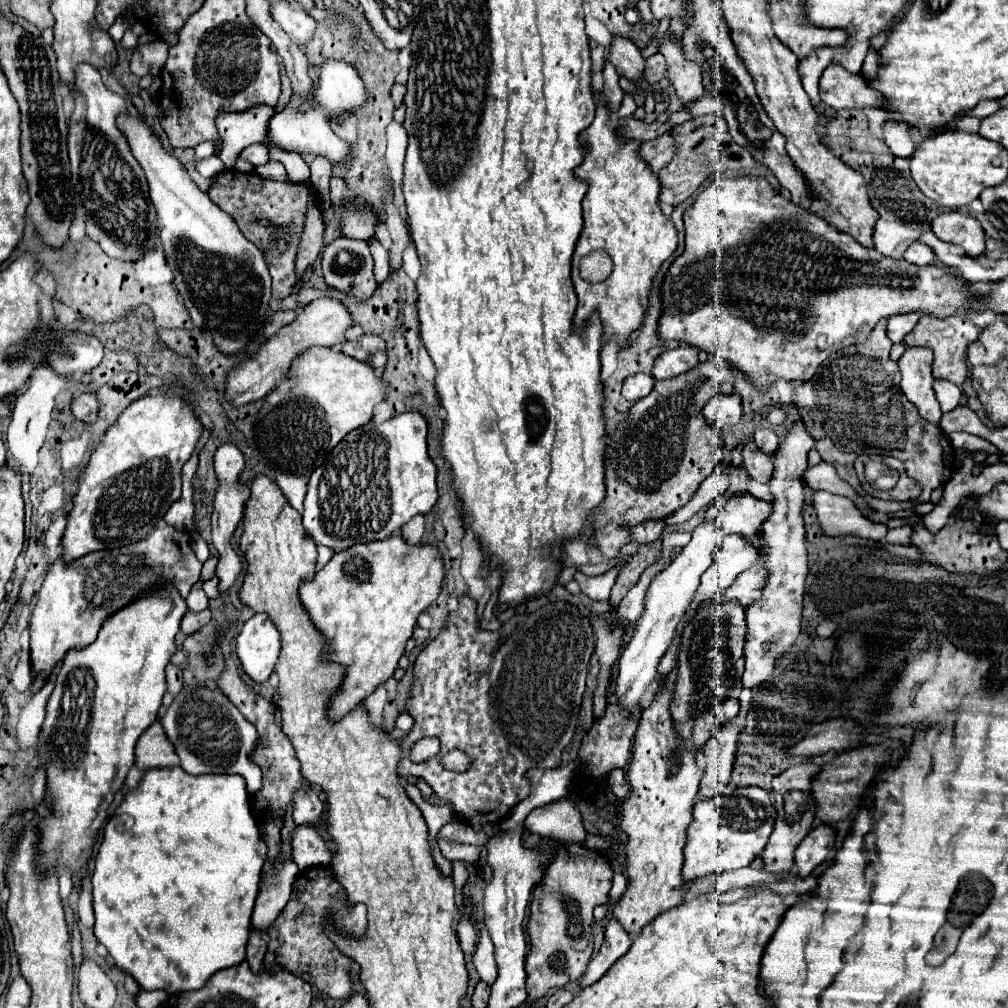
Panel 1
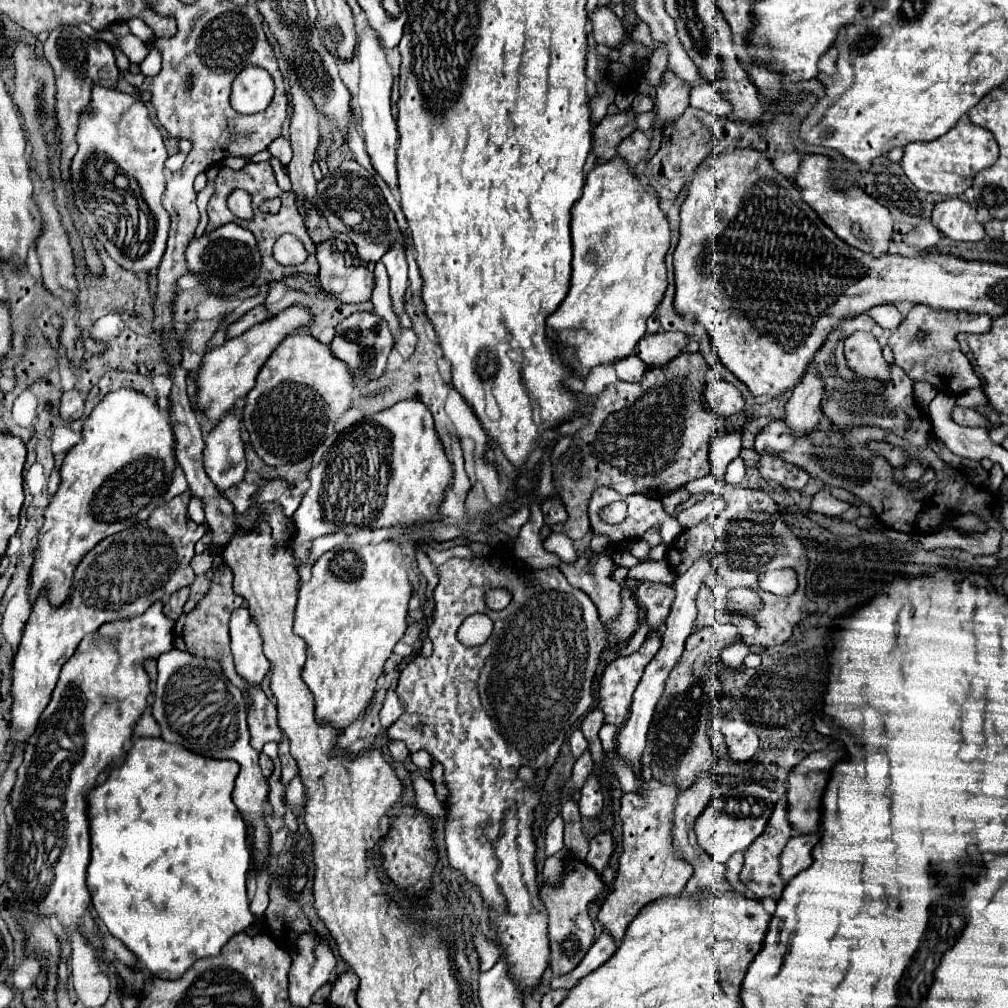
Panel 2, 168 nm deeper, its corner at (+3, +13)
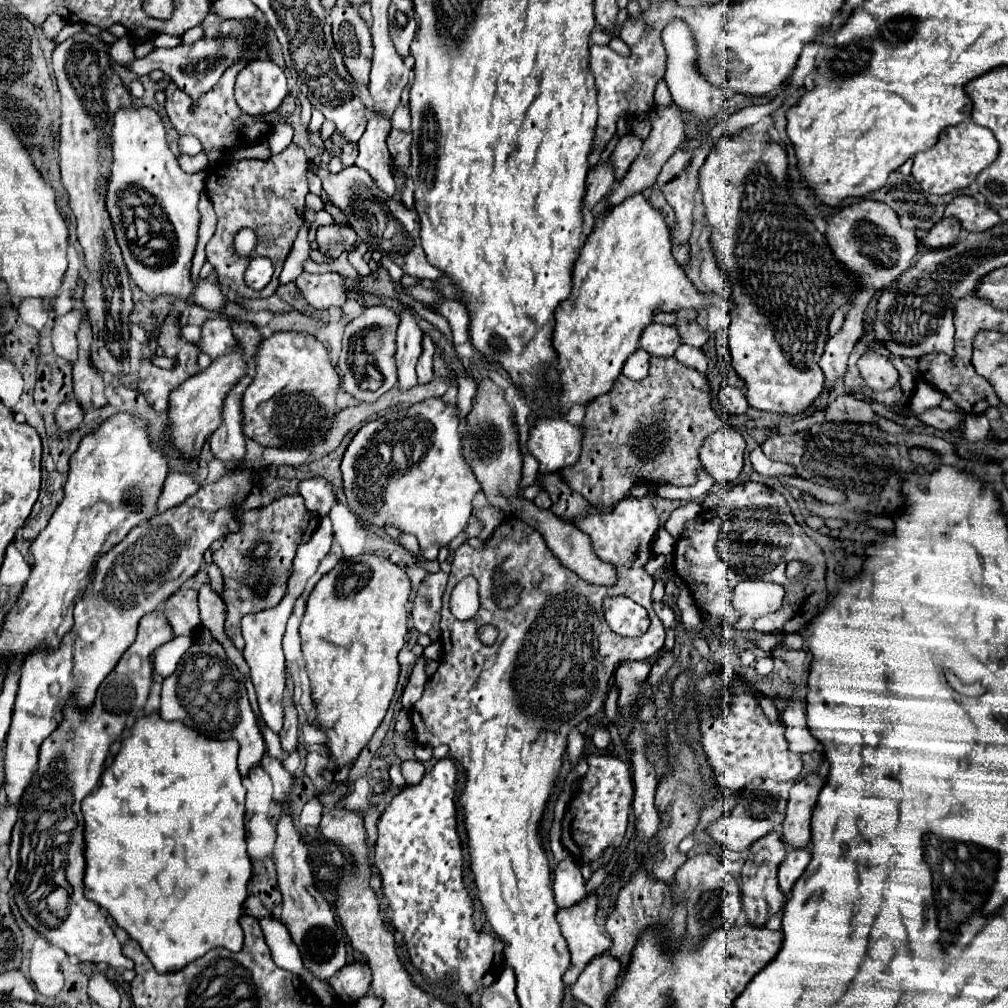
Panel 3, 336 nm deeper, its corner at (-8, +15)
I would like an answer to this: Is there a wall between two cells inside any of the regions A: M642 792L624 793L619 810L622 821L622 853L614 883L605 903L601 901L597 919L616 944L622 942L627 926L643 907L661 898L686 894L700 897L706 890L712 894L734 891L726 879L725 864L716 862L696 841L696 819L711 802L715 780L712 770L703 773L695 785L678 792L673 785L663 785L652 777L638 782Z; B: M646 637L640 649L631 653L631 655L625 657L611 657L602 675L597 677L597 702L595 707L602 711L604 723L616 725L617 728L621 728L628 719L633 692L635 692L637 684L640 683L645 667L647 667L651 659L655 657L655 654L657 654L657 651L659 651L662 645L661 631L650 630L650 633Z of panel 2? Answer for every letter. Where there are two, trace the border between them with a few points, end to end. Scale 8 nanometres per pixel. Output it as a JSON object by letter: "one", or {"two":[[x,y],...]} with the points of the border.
{"A":{"two":[[678,792],[671,816],[671,842],[675,853],[692,869],[684,886],[684,893]]},"B":"one"}

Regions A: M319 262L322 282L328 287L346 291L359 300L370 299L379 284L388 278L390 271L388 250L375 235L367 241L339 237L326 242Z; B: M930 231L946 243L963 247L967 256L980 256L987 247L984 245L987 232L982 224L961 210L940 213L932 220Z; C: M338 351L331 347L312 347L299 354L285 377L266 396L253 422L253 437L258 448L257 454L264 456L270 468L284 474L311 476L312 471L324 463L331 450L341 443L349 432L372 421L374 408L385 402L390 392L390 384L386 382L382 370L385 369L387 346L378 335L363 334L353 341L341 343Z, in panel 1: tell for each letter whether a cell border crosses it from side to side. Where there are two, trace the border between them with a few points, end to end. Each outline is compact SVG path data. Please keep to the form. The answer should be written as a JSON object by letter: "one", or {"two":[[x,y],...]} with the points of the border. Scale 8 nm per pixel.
{"A":{"two":[[367,241],[366,243],[373,262],[372,271],[378,284]]},"B":"one","C":{"two":[[340,349],[343,353],[369,364],[379,372]]}}

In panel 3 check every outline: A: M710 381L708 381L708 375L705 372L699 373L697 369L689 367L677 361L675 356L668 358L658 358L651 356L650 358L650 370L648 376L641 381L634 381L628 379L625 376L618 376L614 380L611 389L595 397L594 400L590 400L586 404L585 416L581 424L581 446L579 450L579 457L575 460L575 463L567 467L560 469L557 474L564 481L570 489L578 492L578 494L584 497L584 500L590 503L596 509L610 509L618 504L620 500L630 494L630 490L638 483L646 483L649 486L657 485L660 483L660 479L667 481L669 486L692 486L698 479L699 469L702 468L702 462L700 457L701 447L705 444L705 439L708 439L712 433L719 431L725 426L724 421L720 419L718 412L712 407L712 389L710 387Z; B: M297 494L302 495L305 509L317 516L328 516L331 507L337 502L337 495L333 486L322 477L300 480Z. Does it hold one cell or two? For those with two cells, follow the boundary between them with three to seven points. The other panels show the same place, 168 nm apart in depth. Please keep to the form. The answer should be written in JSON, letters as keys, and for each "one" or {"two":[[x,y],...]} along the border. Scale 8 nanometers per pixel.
{"A":"one","B":"one"}

